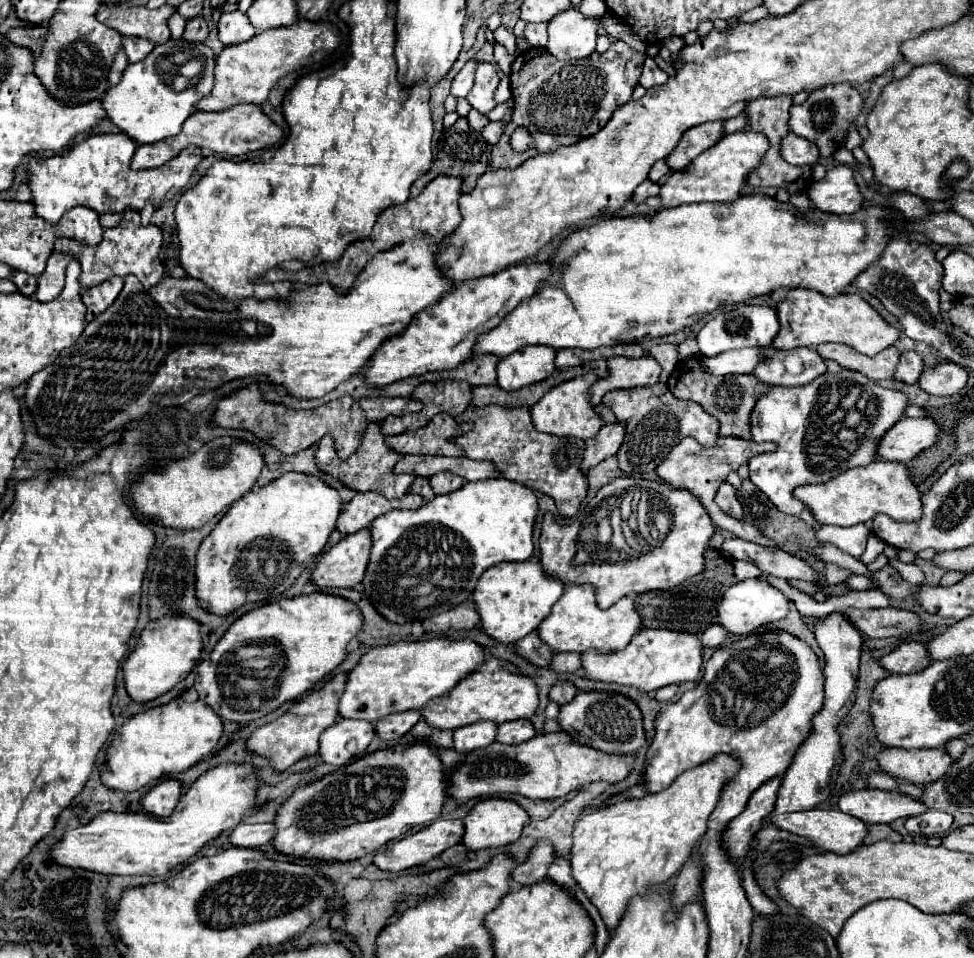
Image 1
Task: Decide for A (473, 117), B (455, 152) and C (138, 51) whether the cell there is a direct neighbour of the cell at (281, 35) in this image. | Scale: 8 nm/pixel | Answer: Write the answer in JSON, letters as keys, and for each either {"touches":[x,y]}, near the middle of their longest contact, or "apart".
{"A":"apart","B":"apart","C":"apart"}

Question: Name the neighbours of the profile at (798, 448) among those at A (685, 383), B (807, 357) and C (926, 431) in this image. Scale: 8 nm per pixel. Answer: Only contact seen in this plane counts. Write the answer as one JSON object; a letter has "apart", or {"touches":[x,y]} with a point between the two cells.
{"A":{"touches":[753,409]},"B":{"touches":[801,385]},"C":{"touches":[885,434]}}

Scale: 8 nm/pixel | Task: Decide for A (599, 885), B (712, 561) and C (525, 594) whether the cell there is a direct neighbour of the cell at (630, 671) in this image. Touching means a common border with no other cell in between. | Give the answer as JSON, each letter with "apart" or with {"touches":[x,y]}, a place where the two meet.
{"A":"apart","B":{"touches":[672,629]},"C":"apart"}

